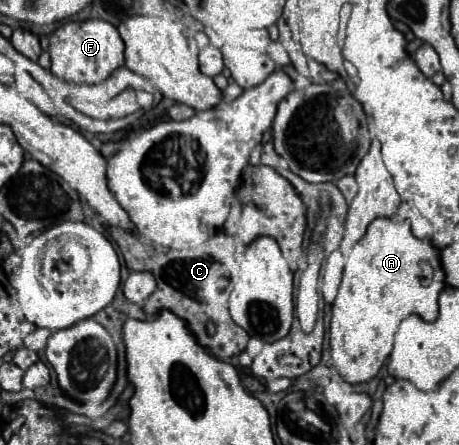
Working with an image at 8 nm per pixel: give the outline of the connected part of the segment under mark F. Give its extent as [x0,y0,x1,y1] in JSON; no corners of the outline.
[49,19,123,83]

